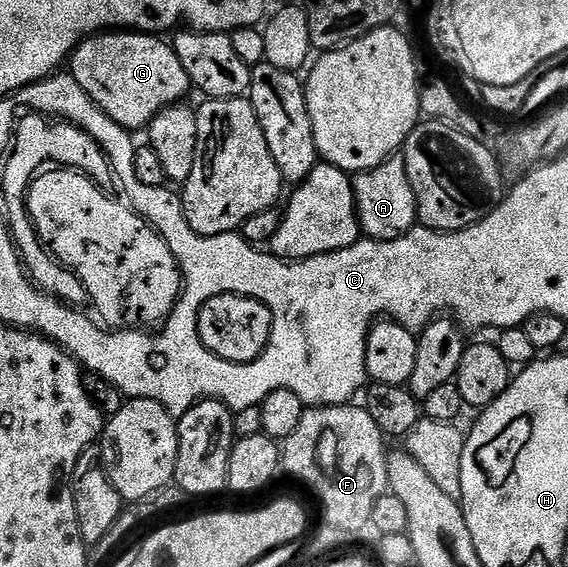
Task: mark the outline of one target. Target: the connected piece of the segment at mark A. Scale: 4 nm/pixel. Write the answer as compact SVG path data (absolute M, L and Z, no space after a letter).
M392 156L372 170L358 171L352 177L351 187L355 193L359 229L370 241L392 242L416 229L419 216L417 200L413 196L413 184L409 184L402 156Z

